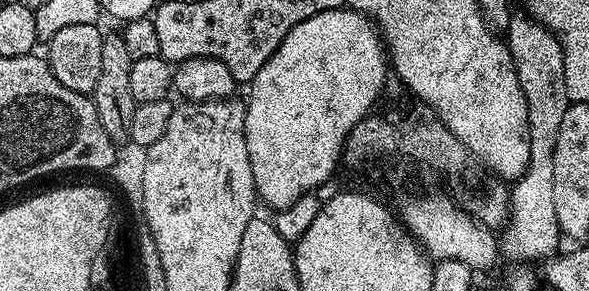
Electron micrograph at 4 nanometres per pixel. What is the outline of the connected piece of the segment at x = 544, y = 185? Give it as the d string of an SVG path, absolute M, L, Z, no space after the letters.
M510 16L507 48L527 104L531 159L527 163L527 171L512 182L509 220L500 234L499 249L513 261L541 263L554 256L558 252L557 244L563 241L559 219L555 219L555 139L559 139L563 114L571 102L566 95L566 77L563 75L563 47L557 36L539 22L521 17Z

